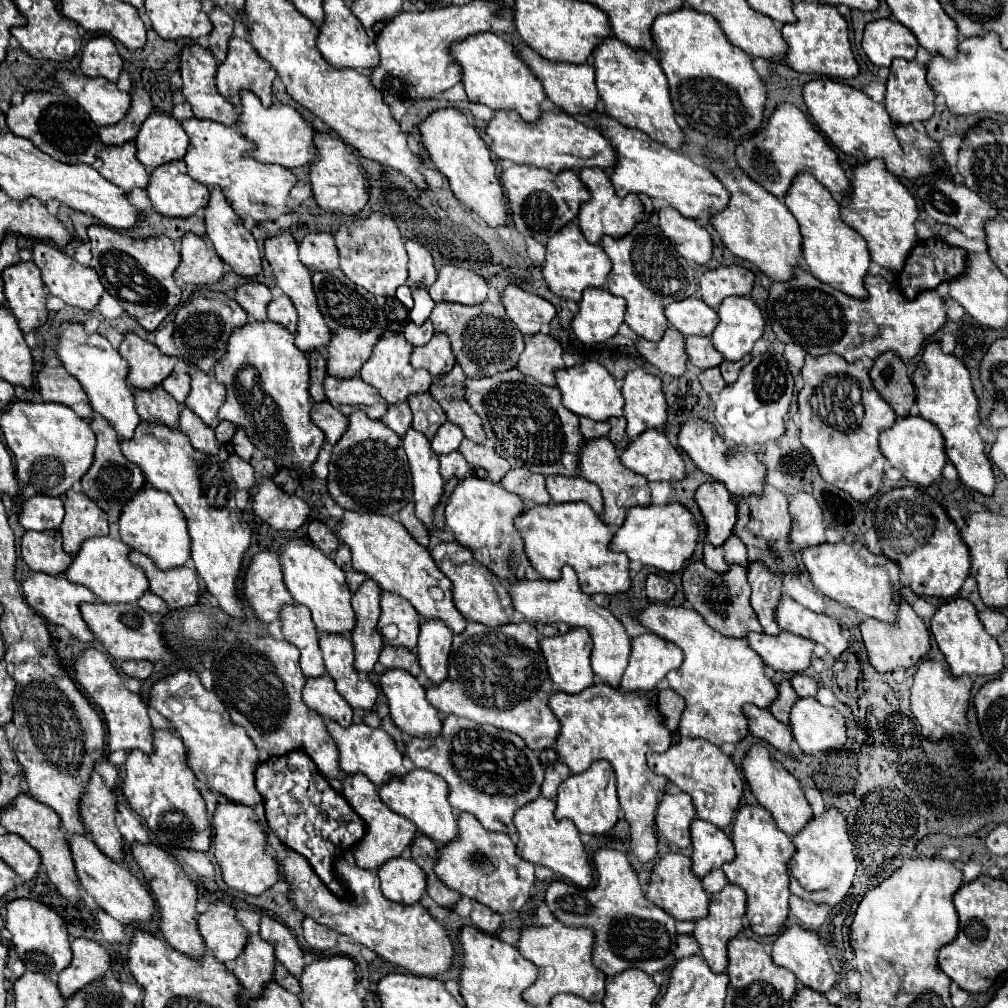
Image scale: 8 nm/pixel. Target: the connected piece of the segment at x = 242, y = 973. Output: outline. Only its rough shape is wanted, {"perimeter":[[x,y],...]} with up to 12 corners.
{"perimeter":[[251,934],[235,978],[257,998],[273,980],[275,952]]}

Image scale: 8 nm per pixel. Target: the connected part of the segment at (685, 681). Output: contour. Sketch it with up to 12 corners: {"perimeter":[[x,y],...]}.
{"perimeter":[[651,604],[639,622],[677,644],[667,674],[683,738],[749,734],[743,706],[779,694],[745,640],[693,608]]}

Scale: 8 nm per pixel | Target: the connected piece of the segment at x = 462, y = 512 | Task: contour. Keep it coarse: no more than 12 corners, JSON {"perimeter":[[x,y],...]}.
{"perimeter":[[467,476],[445,522],[479,564],[525,580],[513,520],[525,502],[491,480]]}

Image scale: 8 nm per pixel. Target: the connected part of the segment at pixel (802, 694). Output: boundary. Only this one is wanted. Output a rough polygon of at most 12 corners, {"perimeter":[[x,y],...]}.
{"perimeter":[[795,674],[791,686],[799,698],[815,698],[819,690],[815,678]]}

